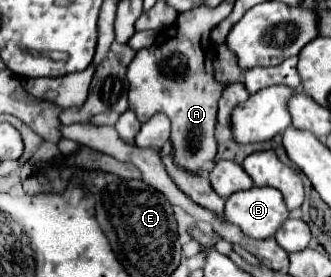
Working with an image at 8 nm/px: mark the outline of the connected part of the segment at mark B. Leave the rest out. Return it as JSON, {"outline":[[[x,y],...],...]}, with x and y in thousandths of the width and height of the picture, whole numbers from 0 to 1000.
{"outline":[[[764,671],[740,693],[710,693],[680,729],[686,801],[722,816],[746,852],[801,866],[819,859],[873,787],[855,708],[819,671]]]}

